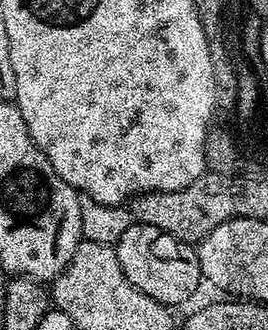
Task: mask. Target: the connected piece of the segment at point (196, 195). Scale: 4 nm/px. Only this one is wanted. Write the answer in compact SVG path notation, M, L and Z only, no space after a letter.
M208 172L180 190L138 195L130 199L130 206L135 222L161 228L161 232L169 232L182 242L198 244L217 224L239 218L239 176Z

